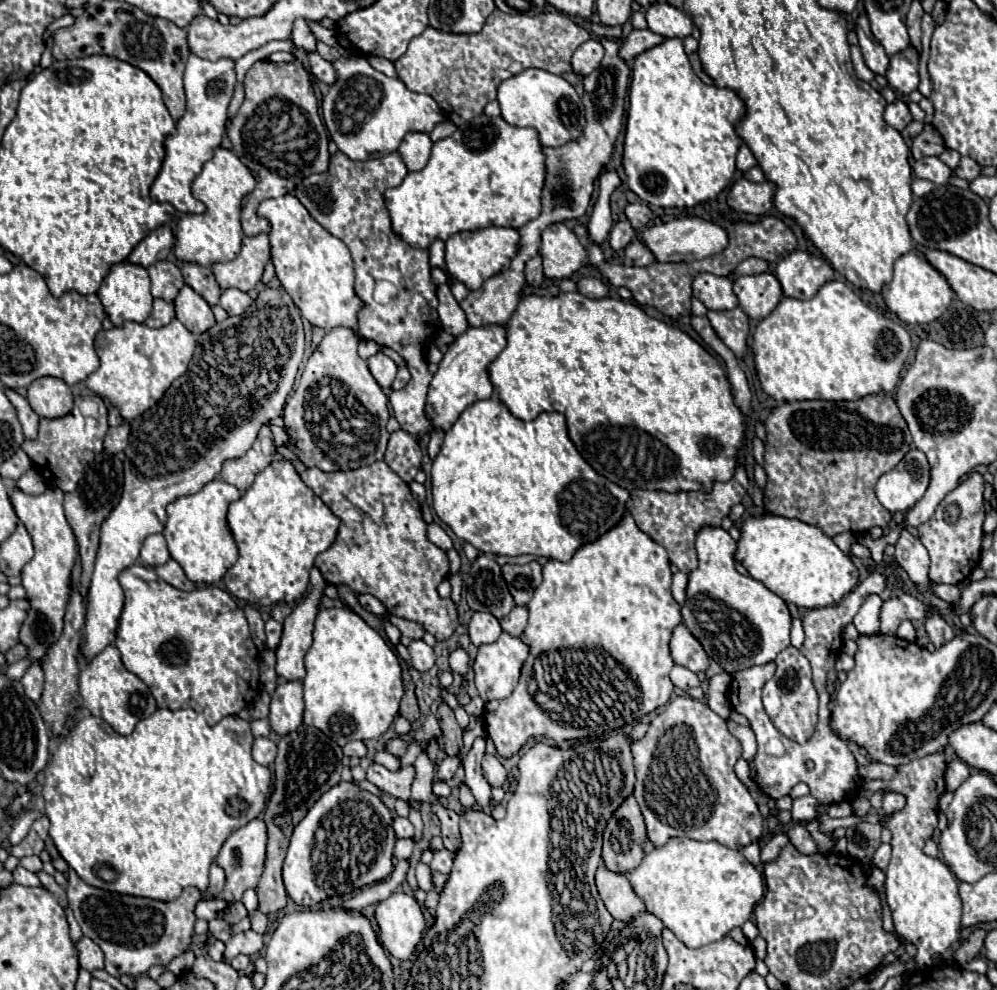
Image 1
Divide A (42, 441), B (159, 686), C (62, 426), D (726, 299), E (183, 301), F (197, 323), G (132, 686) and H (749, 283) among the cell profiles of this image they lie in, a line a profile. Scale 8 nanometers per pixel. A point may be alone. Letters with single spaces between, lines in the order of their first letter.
A C
B
D
E F
G
H

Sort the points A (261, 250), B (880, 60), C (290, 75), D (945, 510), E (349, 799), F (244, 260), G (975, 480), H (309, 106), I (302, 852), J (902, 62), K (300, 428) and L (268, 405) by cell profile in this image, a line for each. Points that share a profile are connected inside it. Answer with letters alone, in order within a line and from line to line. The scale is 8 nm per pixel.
A F
B
C H
D G
E I
J
K
L

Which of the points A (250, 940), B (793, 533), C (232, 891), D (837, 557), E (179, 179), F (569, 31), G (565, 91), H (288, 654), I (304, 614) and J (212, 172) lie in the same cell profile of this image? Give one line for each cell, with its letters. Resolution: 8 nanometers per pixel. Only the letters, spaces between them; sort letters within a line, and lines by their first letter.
A
B D
C
E
F
G
H I
J

